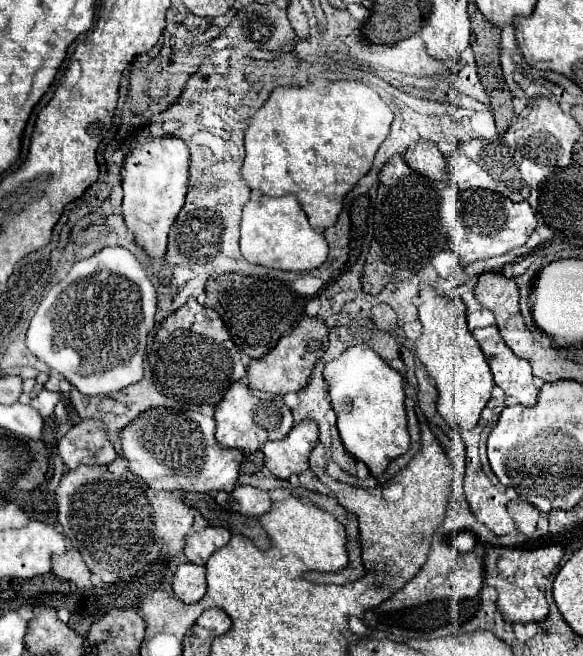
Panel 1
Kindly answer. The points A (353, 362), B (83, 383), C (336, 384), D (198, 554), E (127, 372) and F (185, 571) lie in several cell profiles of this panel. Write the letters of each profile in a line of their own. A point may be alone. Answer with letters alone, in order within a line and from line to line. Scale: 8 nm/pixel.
A C
B E
D
F

